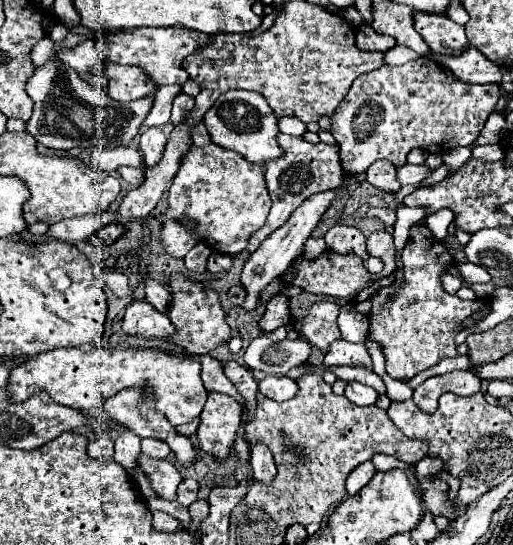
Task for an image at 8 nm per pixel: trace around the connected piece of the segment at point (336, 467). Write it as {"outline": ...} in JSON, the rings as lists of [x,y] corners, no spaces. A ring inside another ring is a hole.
{"outline":[[[309,372],[309,374],[301,376],[297,380],[297,384],[299,384],[297,396],[287,400],[287,402],[281,402],[281,404],[258,392],[255,420],[245,428],[245,438],[249,442],[261,440],[271,448],[273,458],[275,458],[275,466],[277,466],[277,476],[275,476],[275,480],[271,484],[264,484],[256,480],[252,481],[245,498],[246,504],[249,508],[257,508],[257,510],[267,512],[277,524],[287,526],[287,528],[293,526],[293,524],[307,526],[309,522],[323,522],[327,512],[331,508],[335,508],[341,500],[345,500],[345,496],[347,496],[345,480],[347,480],[349,472],[355,466],[359,466],[361,462],[371,460],[371,456],[375,452],[391,454],[397,460],[403,460],[407,464],[415,464],[427,454],[427,442],[409,440],[387,418],[385,410],[381,410],[377,406],[365,406],[365,408],[355,406],[345,396],[335,396],[331,386],[325,384],[325,382],[315,382],[313,388],[311,388],[311,378],[323,378],[323,376],[319,372]],[[301,456],[309,456],[307,464],[299,462]]]}

